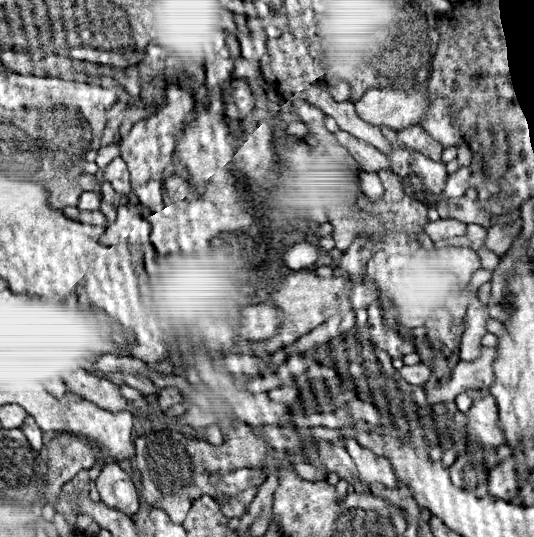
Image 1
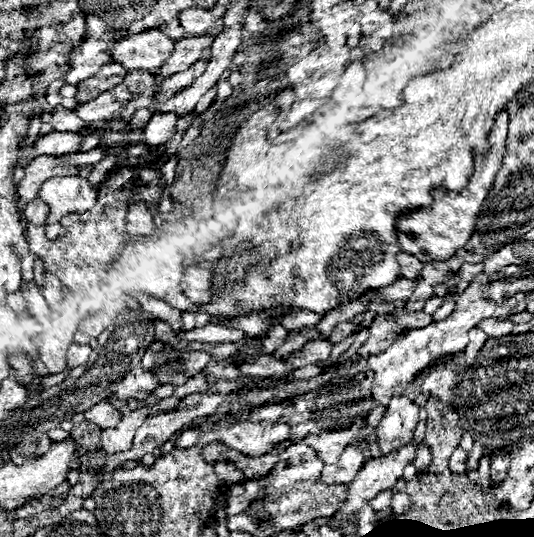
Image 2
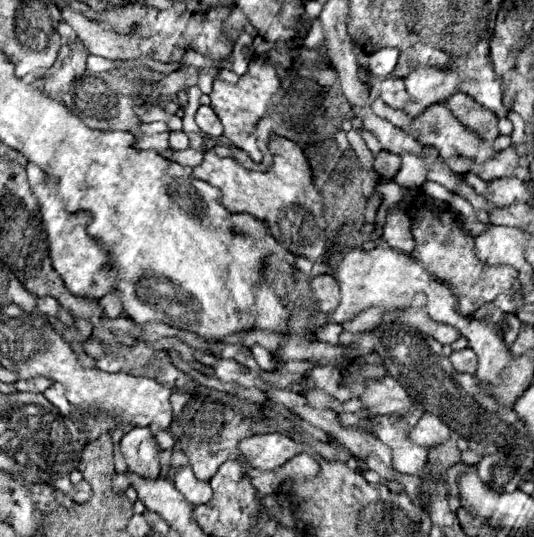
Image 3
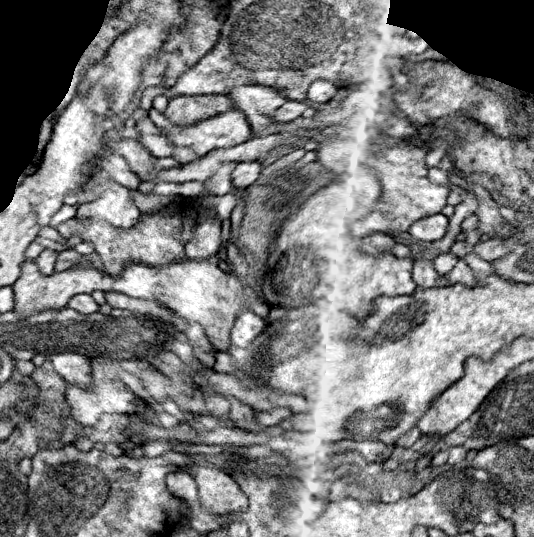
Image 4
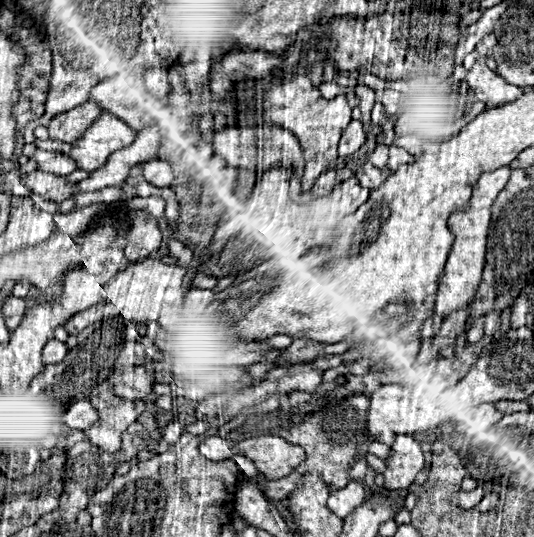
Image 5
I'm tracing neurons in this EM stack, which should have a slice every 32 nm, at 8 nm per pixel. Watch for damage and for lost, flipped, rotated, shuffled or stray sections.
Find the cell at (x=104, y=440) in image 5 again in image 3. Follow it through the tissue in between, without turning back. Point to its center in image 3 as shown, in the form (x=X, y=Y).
(x=407, y=458)

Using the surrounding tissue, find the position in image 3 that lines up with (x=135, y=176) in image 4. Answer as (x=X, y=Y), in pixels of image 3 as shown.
(x=495, y=209)

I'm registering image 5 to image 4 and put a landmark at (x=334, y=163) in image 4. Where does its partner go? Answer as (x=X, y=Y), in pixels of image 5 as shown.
(x=242, y=159)

